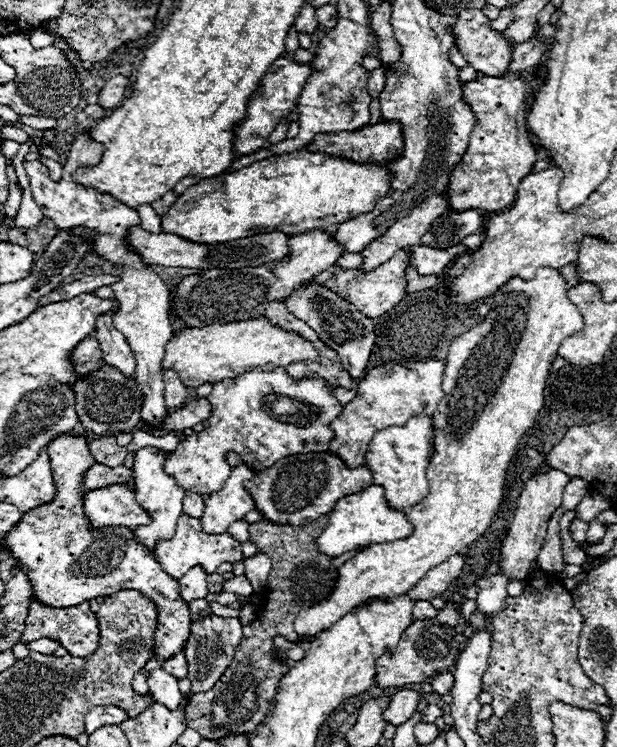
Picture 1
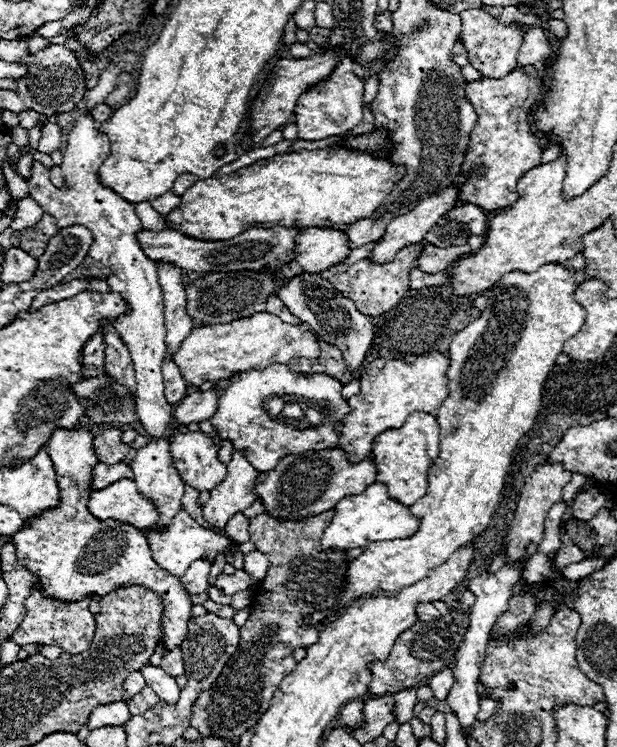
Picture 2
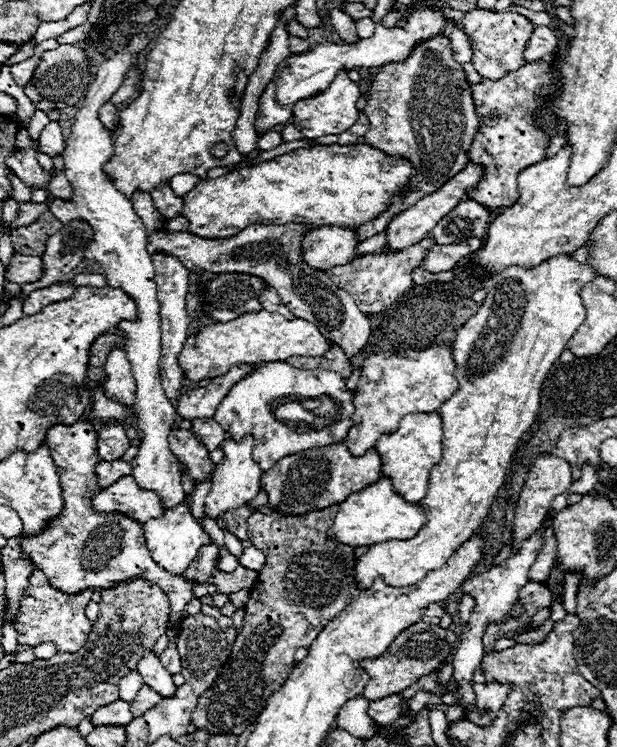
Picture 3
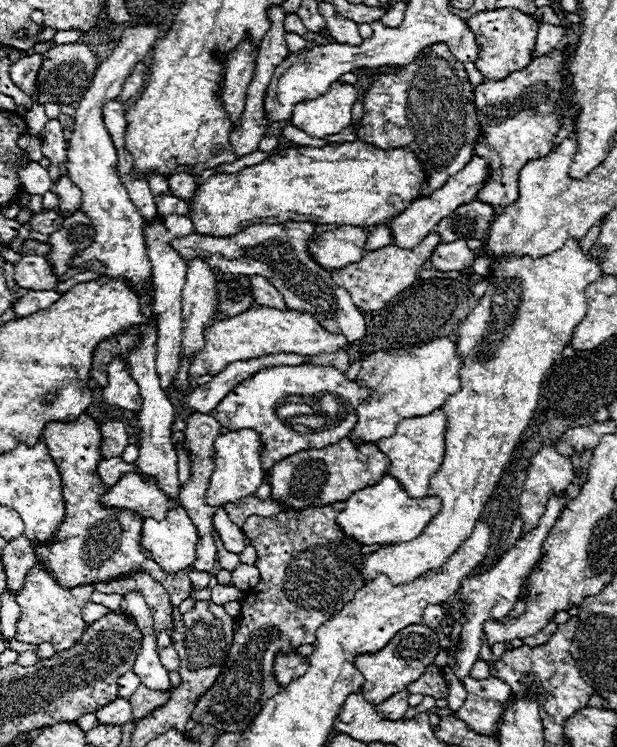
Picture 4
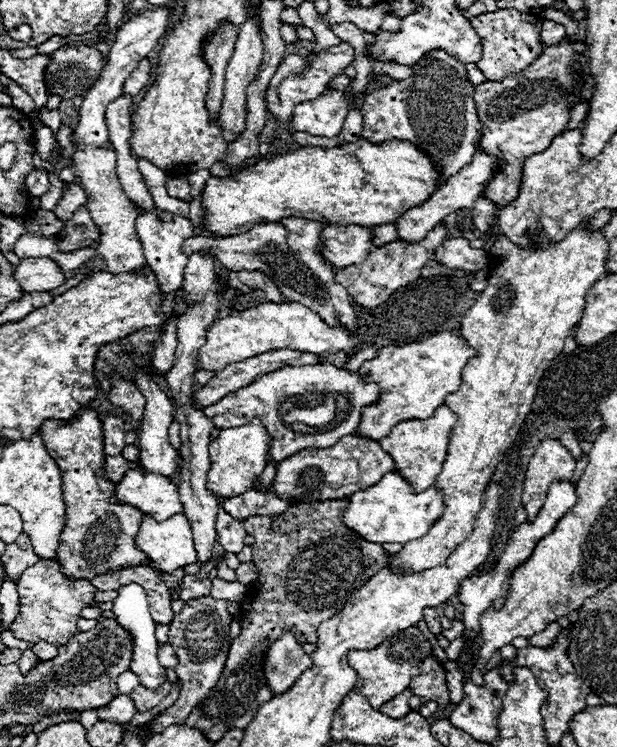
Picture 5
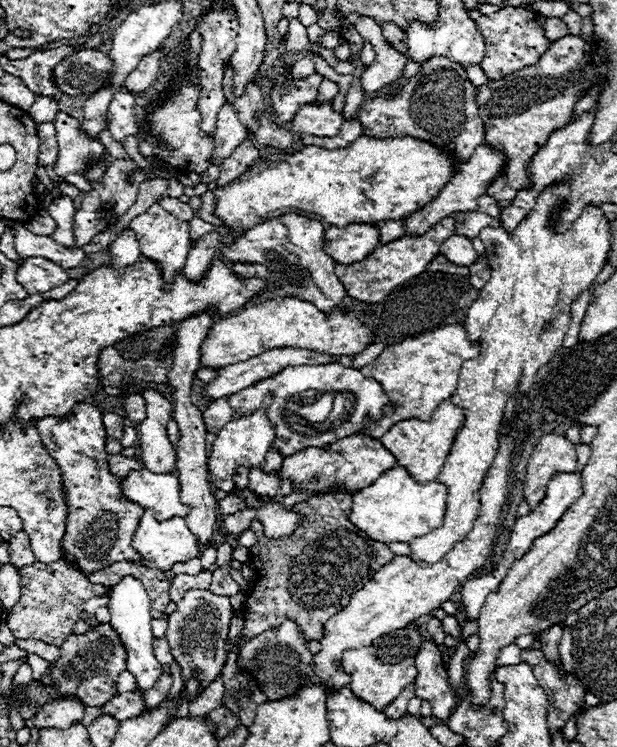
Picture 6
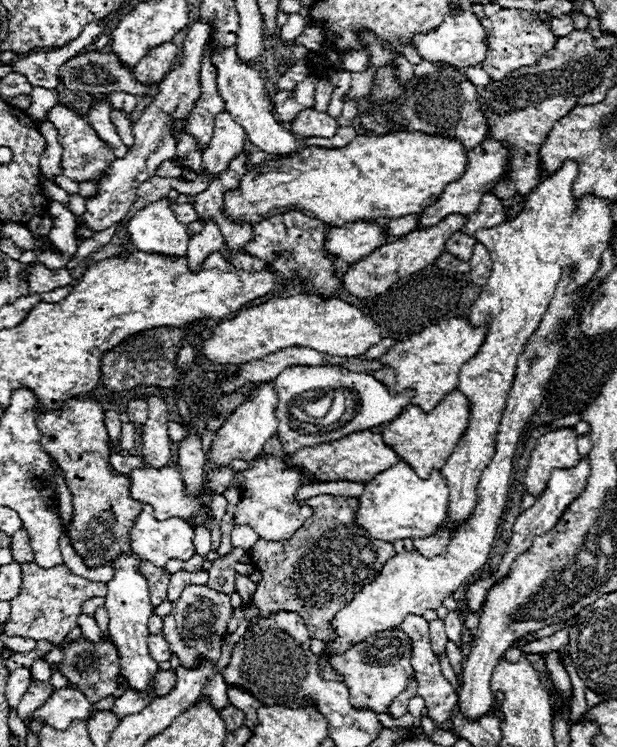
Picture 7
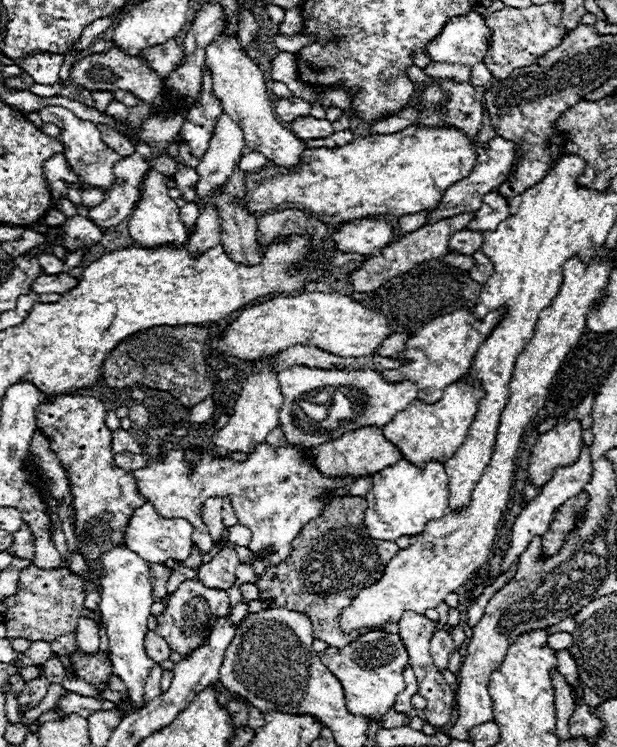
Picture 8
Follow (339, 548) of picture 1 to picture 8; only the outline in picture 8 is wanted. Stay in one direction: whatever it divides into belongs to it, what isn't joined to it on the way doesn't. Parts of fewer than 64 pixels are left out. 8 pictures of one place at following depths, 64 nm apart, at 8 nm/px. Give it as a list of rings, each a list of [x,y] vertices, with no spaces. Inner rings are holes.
[[[402,458],[400,462],[380,470],[372,478],[374,486],[368,490],[368,512],[364,514],[364,524],[368,534],[378,540],[396,540],[400,536],[420,534],[428,520],[442,518],[450,512],[448,508],[448,476],[444,464],[428,462],[424,468],[418,468],[410,460]]]

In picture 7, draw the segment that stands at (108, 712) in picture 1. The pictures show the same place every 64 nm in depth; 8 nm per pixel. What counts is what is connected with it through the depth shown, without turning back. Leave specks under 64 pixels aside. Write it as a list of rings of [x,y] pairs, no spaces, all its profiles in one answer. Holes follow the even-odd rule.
[[[154,682],[148,684],[148,688],[144,692],[136,692],[128,689],[120,698],[114,700],[112,712],[116,716],[120,716],[120,720],[128,714],[138,714],[142,708],[146,708],[154,698]]]

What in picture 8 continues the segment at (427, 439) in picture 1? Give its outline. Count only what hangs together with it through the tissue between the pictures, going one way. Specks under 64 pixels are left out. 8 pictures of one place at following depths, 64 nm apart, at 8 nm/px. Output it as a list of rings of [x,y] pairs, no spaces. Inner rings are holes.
[[[464,376],[456,382],[456,384],[450,384],[448,388],[446,388],[446,392],[444,392],[444,396],[436,402],[436,404],[424,404],[422,400],[414,400],[404,412],[400,412],[390,424],[386,424],[382,430],[384,430],[384,436],[392,442],[392,444],[396,444],[398,448],[400,448],[400,452],[402,452],[402,456],[404,458],[408,458],[412,464],[416,464],[416,466],[424,466],[428,460],[438,460],[438,462],[446,462],[460,446],[462,446],[462,442],[466,440],[466,436],[468,436],[468,430],[470,430],[470,424],[474,422],[474,412],[478,410],[478,400],[484,396],[484,392],[482,392],[482,384],[480,384],[480,380],[472,380],[472,384],[466,384],[464,382]]]

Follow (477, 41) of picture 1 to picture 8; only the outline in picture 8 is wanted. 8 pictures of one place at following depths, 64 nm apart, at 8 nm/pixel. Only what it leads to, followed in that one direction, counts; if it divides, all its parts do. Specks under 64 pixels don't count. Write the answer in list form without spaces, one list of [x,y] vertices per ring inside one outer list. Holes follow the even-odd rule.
[[[548,2],[542,6],[532,4],[530,8],[508,8],[506,6],[500,12],[488,14],[486,24],[492,30],[492,40],[490,40],[484,64],[492,72],[494,78],[506,78],[512,70],[534,64],[550,48],[556,48],[566,36],[566,30],[562,26],[562,4],[560,2]]]

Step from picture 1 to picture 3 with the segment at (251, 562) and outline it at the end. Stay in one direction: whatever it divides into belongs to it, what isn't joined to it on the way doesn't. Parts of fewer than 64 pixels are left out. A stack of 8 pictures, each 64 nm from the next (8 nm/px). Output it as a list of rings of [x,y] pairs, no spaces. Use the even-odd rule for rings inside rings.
[[[250,546],[250,548],[246,548],[246,550],[242,552],[240,564],[242,564],[244,568],[250,568],[250,570],[260,572],[260,568],[262,568],[262,564],[264,564],[264,554],[260,554],[254,546]]]

